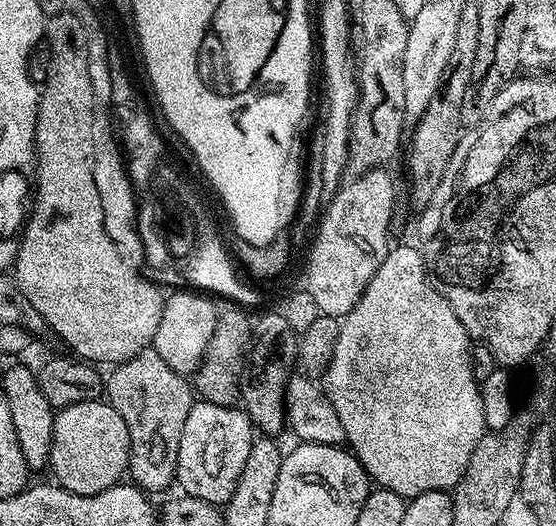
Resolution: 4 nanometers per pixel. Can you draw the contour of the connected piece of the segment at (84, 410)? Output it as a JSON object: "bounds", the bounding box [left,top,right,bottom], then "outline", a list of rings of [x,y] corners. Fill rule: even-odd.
{"bounds":[47,400,130,497],"outline":[[[108,400],[75,403],[54,412],[47,469],[53,472],[52,480],[62,489],[90,497],[99,491],[107,491],[126,476],[130,447],[127,423],[123,423],[123,415],[119,415],[119,411],[115,411]]]}

